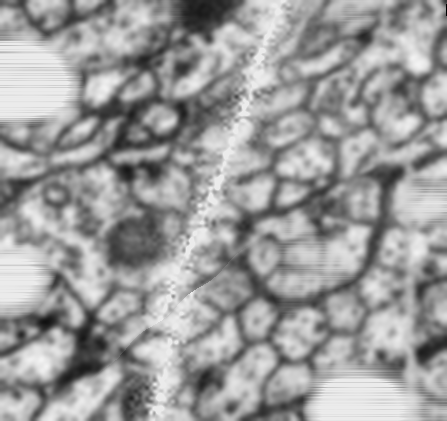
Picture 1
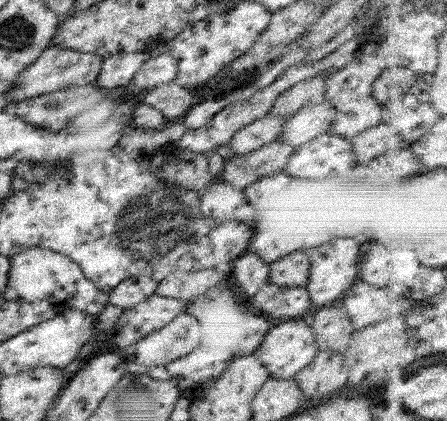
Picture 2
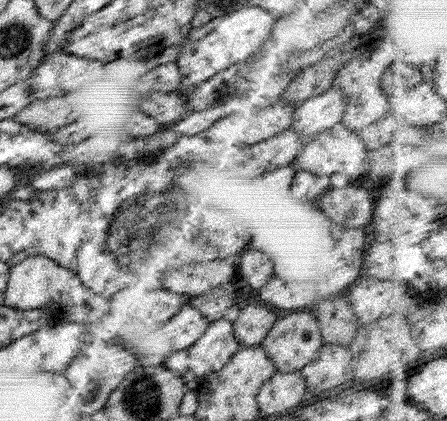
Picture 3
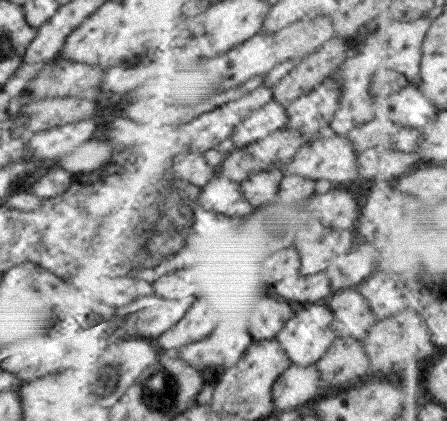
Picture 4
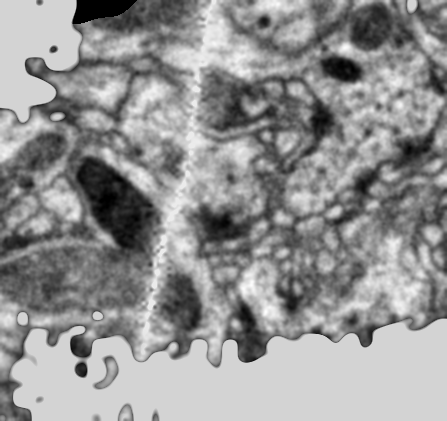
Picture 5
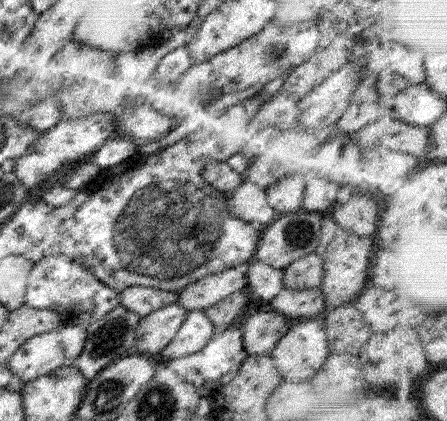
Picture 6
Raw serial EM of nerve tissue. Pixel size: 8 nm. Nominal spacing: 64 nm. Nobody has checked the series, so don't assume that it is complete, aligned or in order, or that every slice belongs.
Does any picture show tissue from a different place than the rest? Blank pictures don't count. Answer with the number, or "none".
5

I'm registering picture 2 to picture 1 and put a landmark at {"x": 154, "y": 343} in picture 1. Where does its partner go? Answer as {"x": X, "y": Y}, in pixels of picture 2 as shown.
{"x": 140, "y": 342}

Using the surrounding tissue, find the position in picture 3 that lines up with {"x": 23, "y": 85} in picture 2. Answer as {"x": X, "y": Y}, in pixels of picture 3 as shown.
{"x": 20, "y": 92}

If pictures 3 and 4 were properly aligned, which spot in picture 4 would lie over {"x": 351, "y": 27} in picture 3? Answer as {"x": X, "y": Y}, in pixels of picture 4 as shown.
{"x": 336, "y": 31}

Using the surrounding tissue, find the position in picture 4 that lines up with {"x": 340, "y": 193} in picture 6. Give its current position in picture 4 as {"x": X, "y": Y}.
{"x": 319, "y": 187}

